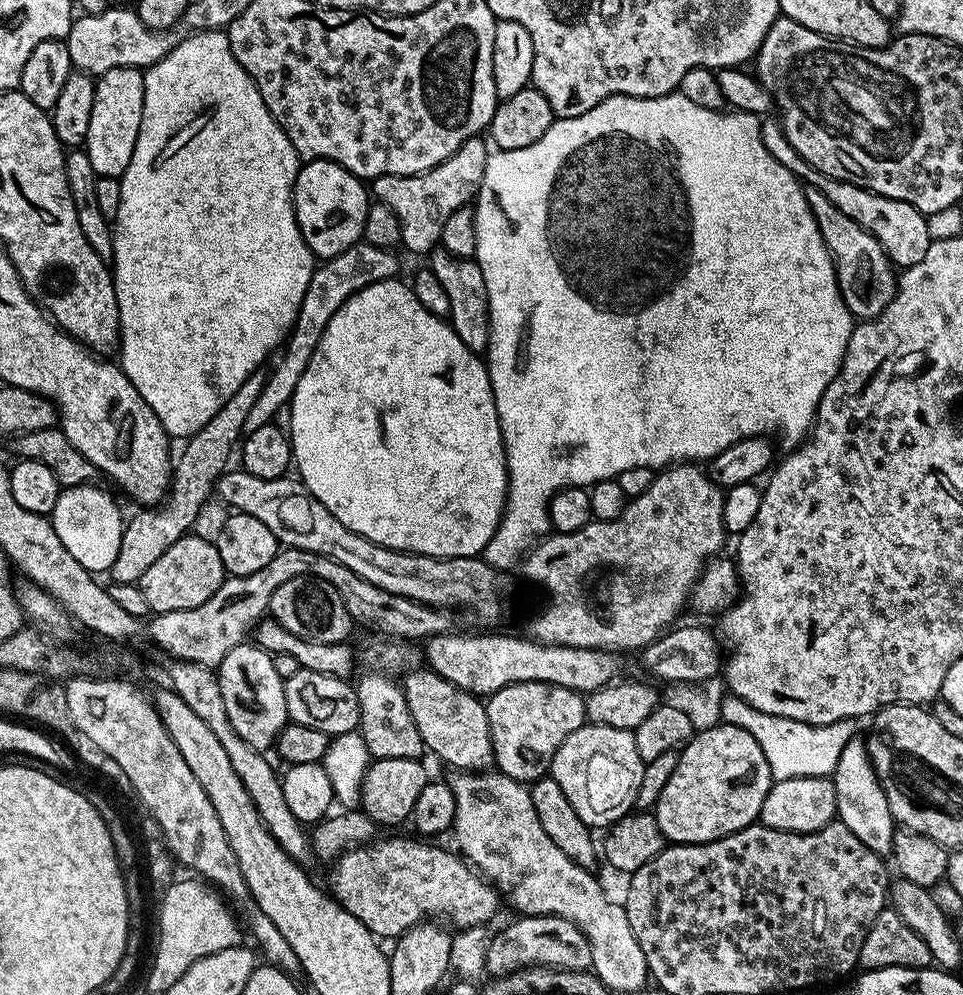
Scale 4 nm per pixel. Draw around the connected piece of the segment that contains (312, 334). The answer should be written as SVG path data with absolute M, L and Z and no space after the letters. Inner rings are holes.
M361 242L342 250L342 254L331 256L317 267L316 273L310 278L310 286L306 286L306 298L302 298L298 318L288 334L288 339L282 345L282 351L279 353L280 361L273 366L272 373L269 371L265 375L262 394L258 394L246 418L245 433L258 430L258 426L273 423L278 410L289 407L294 390L298 386L298 378L302 378L318 346L318 338L322 338L322 330L326 330L330 318L338 314L340 307L354 294L358 294L358 290L366 290L366 286L374 282L395 280L401 275L400 260L396 255L397 253L391 248L370 246Z

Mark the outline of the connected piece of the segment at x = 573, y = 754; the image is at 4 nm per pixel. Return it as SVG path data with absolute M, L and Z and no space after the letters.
M586 722L558 746L550 774L562 786L562 794L570 798L578 818L593 830L604 830L633 811L644 765L632 732Z

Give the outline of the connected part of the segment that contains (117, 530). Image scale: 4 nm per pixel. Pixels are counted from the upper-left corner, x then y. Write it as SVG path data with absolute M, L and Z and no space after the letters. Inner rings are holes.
M93 482L61 488L58 502L54 502L54 510L50 514L54 534L58 534L62 546L66 546L71 556L93 574L107 573L114 566L114 558L118 558L118 546L122 546L126 523L125 517L120 517L120 508L115 498L98 485Z

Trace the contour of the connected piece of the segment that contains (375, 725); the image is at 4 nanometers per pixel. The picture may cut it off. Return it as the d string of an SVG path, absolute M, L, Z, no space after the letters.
M382 642L373 648L368 648L364 656L368 664L376 672L368 672L360 681L355 681L356 697L360 707L359 733L366 742L366 750L372 760L385 760L386 758L410 758L420 760L426 749L422 742L422 734L418 734L418 726L414 726L414 718L410 718L410 710L406 706L404 689L388 676L380 672L392 672L396 664L404 660L404 652L399 643Z

